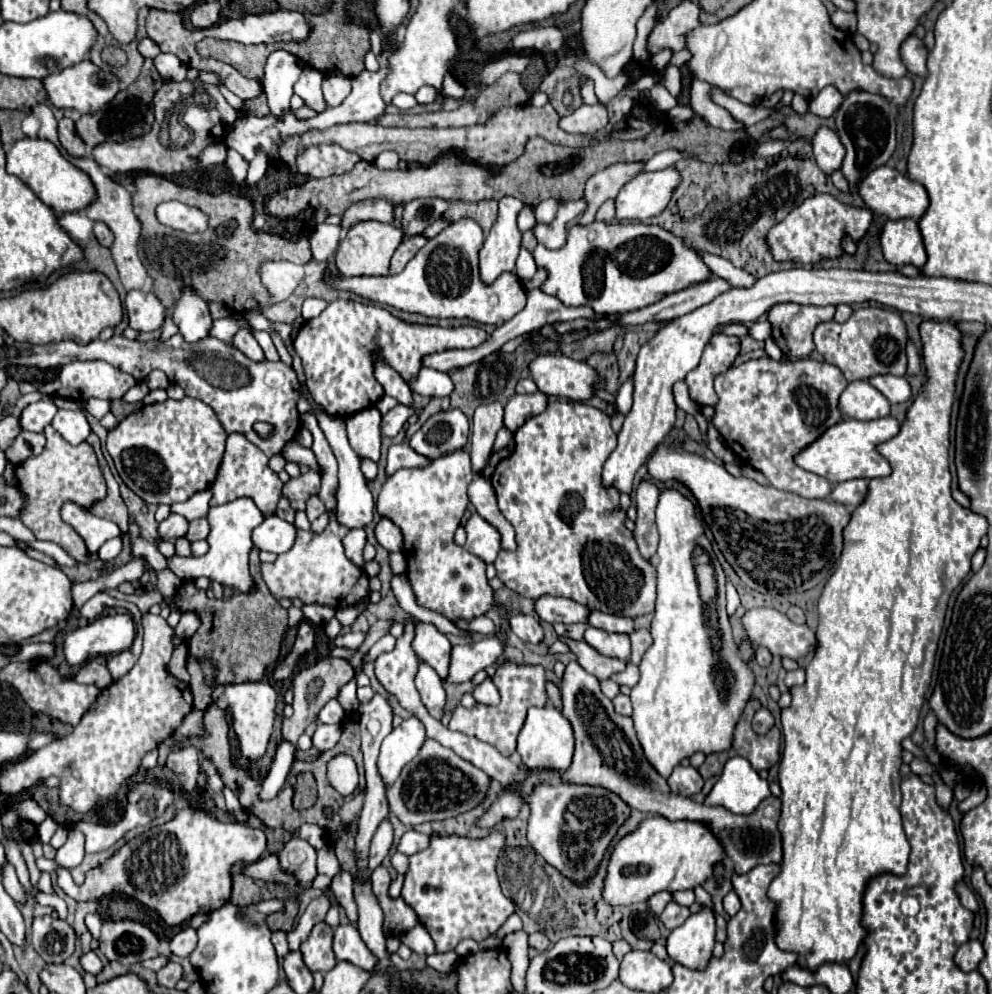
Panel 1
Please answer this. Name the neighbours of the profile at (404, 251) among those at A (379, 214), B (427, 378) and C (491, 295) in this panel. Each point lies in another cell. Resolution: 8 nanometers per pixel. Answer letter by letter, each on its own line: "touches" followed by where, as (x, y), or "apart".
A: apart
B: apart
C: touches (409, 259)

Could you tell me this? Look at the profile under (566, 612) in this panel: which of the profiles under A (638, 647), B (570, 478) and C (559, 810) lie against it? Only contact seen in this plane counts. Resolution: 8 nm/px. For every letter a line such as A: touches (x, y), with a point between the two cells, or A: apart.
A: apart
B: touches (565, 598)
C: apart

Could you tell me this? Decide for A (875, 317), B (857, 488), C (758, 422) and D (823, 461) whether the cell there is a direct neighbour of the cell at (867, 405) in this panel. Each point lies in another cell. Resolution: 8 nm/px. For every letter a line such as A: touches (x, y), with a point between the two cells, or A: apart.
A: touches (858, 379)
B: apart
C: touches (839, 399)
D: touches (866, 420)

